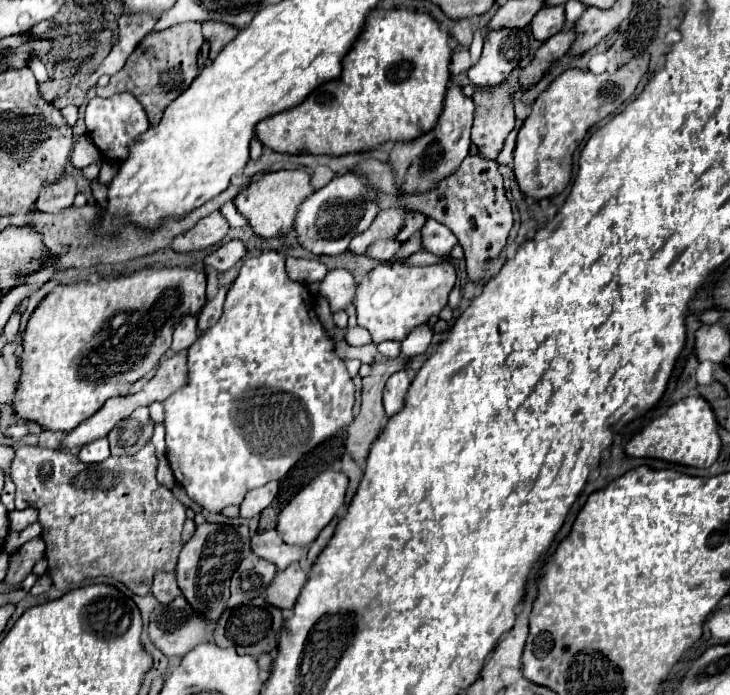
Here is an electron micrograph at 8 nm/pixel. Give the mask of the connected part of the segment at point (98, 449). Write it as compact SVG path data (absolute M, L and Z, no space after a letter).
M100 438L100 440L94 440L94 442L86 444L86 446L82 446L80 454L78 454L78 458L82 462L88 462L88 464L104 462L108 456L110 456L110 448L108 448L108 440L106 438Z

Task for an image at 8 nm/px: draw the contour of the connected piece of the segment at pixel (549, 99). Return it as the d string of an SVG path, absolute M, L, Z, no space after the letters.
M648 54L634 56L614 74L592 74L590 70L570 68L562 72L532 104L532 112L518 132L514 148L514 174L520 190L534 198L552 198L560 194L572 176L572 154L584 140L590 126L612 114L636 90L640 78L648 70Z

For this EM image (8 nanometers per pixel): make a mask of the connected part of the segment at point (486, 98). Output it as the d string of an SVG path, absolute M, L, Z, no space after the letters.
M504 82L494 88L476 90L472 96L476 106L474 124L472 124L472 142L478 146L480 154L486 158L498 158L506 136L515 126L514 104L511 102L513 92L514 89Z

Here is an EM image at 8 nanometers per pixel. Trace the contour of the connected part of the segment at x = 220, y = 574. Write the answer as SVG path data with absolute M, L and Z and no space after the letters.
M200 524L196 526L194 536L182 546L178 564L176 564L176 576L178 586L184 594L184 598L196 608L196 612L206 614L208 620L216 620L220 612L226 608L228 596L230 596L230 578L234 570L238 568L240 560L248 556L250 550L250 530L248 526L230 526L230 524Z

